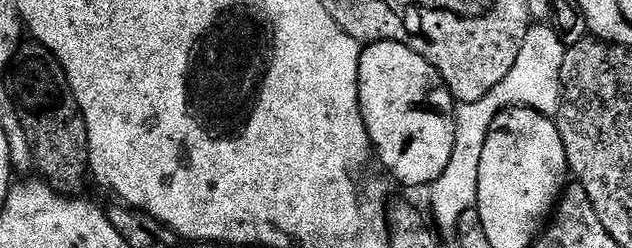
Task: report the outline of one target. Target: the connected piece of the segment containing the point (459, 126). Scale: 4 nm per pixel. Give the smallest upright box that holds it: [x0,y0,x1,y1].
[431,25,566,232]

